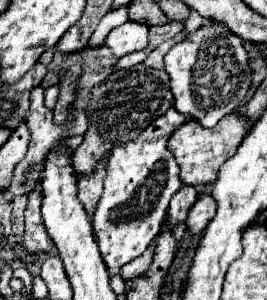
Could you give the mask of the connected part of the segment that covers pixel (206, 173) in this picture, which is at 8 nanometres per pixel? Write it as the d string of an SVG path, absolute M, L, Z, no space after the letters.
M236 112L226 114L214 128L204 128L196 120L184 122L184 126L180 126L168 140L168 148L172 150L172 154L180 166L182 182L192 184L192 186L214 182L220 166L224 164L224 158L228 158L228 156L232 156L232 152L236 152L236 146L240 146L242 138L248 134L248 130L250 130L250 122L244 120L244 116L240 116Z

